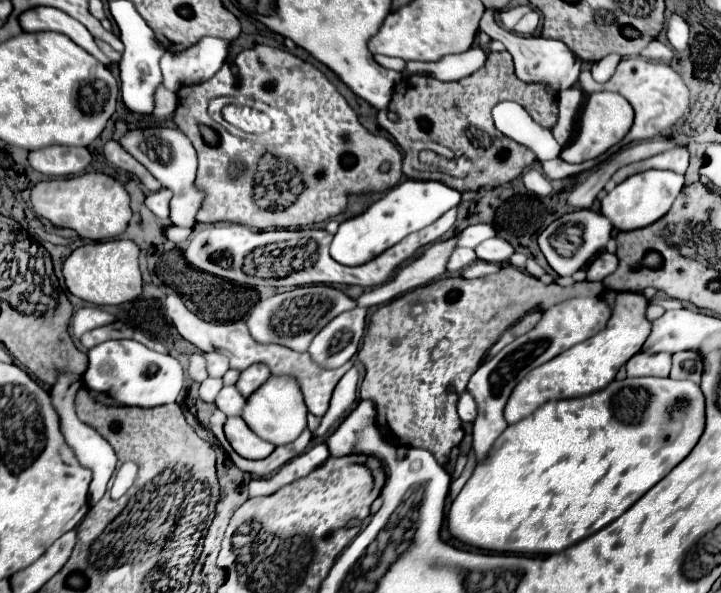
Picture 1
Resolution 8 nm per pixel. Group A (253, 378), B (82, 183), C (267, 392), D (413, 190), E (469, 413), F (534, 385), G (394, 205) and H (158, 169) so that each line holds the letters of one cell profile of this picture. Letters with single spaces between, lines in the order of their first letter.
A
B
C
D G
E
F
H

